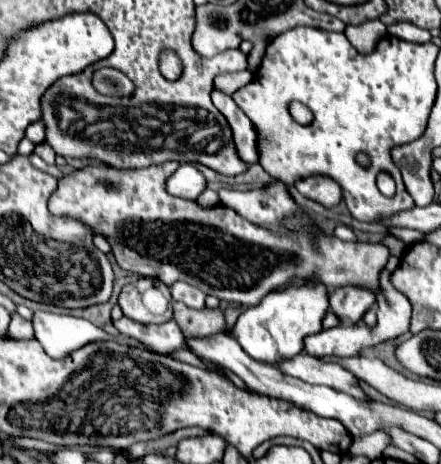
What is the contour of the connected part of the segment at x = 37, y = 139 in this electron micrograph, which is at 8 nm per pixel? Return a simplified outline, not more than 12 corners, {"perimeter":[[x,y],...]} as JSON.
{"perimeter":[[30,124],[26,138],[34,144],[44,142],[44,124]]}

